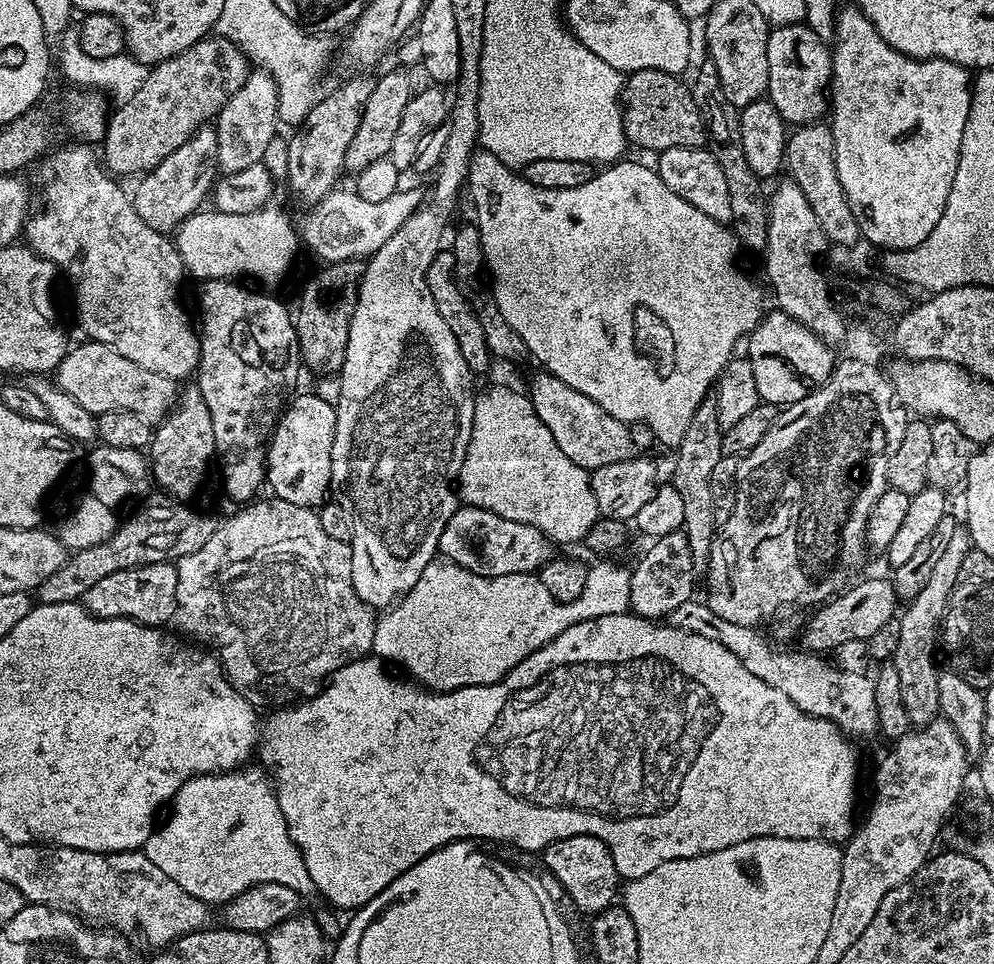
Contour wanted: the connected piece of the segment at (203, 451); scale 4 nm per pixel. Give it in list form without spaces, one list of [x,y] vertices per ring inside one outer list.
[[[195,386],[181,387],[171,412],[155,425],[150,445],[152,478],[165,488],[169,497],[185,502],[195,501],[195,496],[204,488],[208,471],[213,471],[216,460],[214,422],[210,418],[210,406]]]

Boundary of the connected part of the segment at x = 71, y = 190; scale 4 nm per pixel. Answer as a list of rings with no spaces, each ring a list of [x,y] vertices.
[[[83,142],[69,145],[69,148],[49,151],[39,165],[41,178],[48,180],[44,184],[44,201],[37,212],[35,209],[29,215],[23,239],[27,247],[68,275],[72,296],[76,299],[76,320],[88,340],[97,340],[118,350],[122,358],[138,362],[142,370],[154,370],[154,374],[184,382],[199,366],[200,337],[193,321],[192,324],[188,321],[187,310],[180,305],[180,283],[186,280],[180,252],[165,233],[146,226],[138,218],[131,195],[124,193],[105,171],[93,145]]]

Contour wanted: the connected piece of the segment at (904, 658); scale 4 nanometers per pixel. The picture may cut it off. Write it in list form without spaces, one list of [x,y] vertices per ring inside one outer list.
[[[958,526],[946,545],[946,550],[938,557],[926,586],[922,591],[907,601],[908,608],[899,613],[900,629],[898,630],[898,650],[894,663],[898,670],[898,681],[901,687],[901,702],[908,715],[908,723],[912,726],[923,726],[937,719],[938,706],[938,668],[932,665],[932,655],[937,655],[940,639],[940,622],[944,619],[944,611],[948,605],[950,594],[954,590],[954,582],[958,582],[958,570],[968,552],[973,551],[972,537],[967,527]]]

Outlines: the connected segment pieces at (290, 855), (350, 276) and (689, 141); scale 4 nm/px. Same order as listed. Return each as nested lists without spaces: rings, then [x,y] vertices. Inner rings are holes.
[[[241,766],[235,770],[211,772],[205,776],[192,776],[176,791],[170,801],[172,813],[164,825],[161,823],[144,843],[143,854],[186,890],[194,898],[209,906],[223,906],[238,894],[250,890],[255,884],[278,882],[278,886],[290,886],[302,898],[316,892],[306,870],[306,862],[298,846],[290,838],[290,830],[282,818],[276,789],[265,769],[260,766]]]
[[[363,259],[334,261],[325,263],[321,272],[316,272],[304,284],[300,292],[300,305],[294,308],[294,323],[296,325],[296,337],[300,347],[301,361],[315,374],[336,374],[346,363],[348,351],[346,342],[350,338],[350,318],[354,314],[356,305],[356,292],[360,289],[360,280],[364,277]]]
[[[638,70],[625,79],[622,93],[624,139],[648,152],[659,154],[686,146],[703,148],[706,144],[704,123],[692,97],[691,87],[679,75],[662,70]]]

